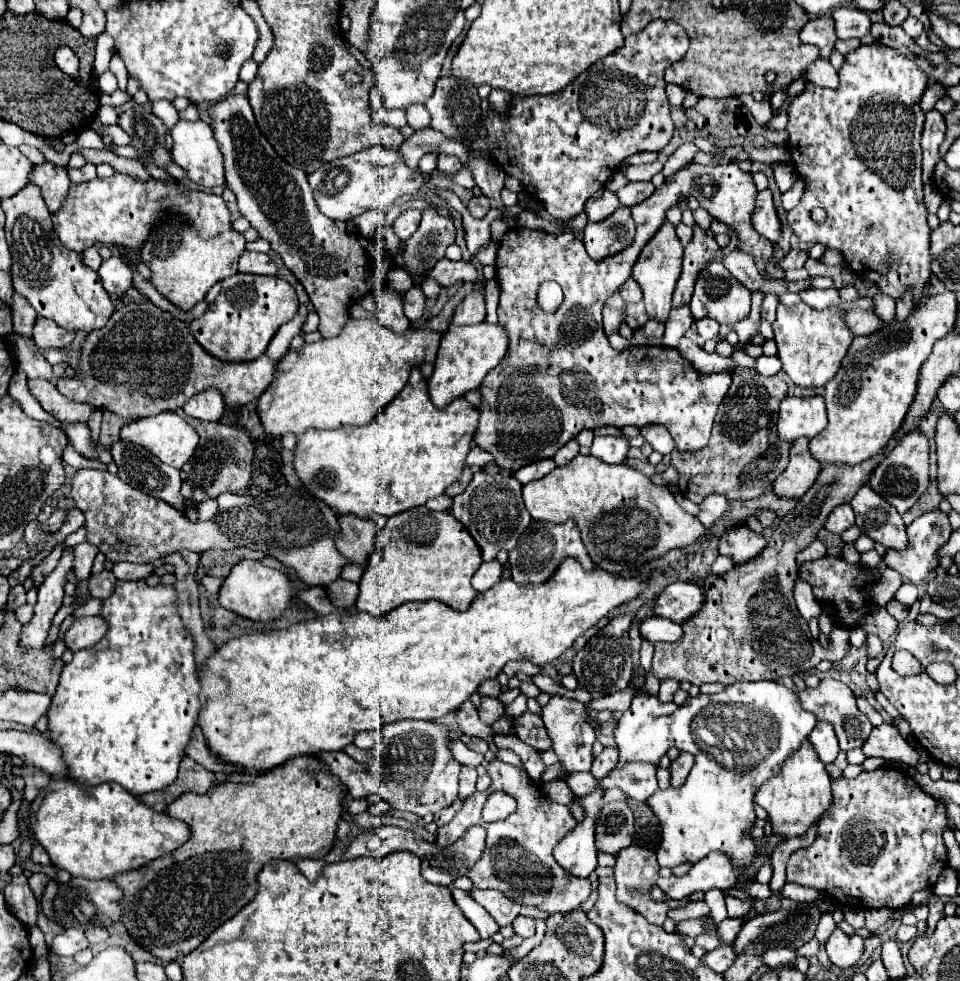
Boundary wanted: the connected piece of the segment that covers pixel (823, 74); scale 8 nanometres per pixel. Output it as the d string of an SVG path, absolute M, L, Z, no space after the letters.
M818 58L810 68L806 68L808 80L820 86L830 86L834 88L838 84L838 72L832 68L832 64L828 60Z

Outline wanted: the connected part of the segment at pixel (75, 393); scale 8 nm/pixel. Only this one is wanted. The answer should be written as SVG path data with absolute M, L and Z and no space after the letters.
M132 302L118 308L108 324L100 330L90 332L84 342L82 356L80 356L80 372L76 378L62 376L56 384L58 392L74 402L84 402L98 408L108 408L122 418L142 418L142 416L156 416L166 410L182 408L184 400L194 396L204 388L220 388L224 392L226 404L248 404L260 398L260 394L270 386L278 372L278 362L270 360L268 354L262 354L250 362L226 362L212 354L208 354L192 336L190 328L174 318L170 312L160 310L152 302Z

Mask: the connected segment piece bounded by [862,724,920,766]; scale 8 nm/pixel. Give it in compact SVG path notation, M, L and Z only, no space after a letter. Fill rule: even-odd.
M882 724L872 730L866 744L862 746L866 756L878 756L888 762L900 762L906 766L914 766L920 762L920 754L900 736L900 732L892 724Z

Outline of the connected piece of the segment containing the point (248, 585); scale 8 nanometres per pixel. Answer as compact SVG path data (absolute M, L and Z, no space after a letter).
M256 560L238 562L230 570L230 574L226 576L226 580L218 592L218 600L224 608L228 608L244 618L256 620L256 622L272 622L276 618L280 618L286 612L286 608L290 606L292 598L294 598L292 580L284 572L280 572L276 568L268 568Z

